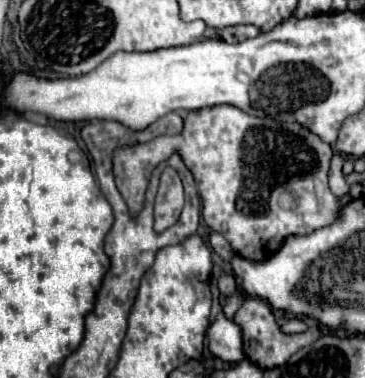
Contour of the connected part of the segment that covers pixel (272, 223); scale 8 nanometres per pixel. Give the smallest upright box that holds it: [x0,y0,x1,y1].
[113,104,339,260]

